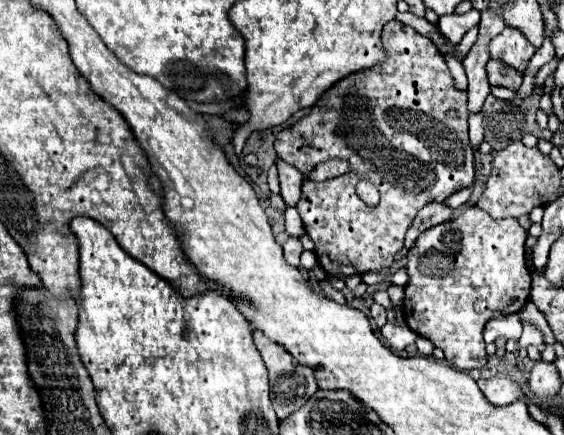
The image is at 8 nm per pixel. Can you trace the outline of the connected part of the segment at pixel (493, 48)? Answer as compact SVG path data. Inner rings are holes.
M506 27L500 35L496 35L490 41L490 59L510 65L510 67L518 69L520 73L526 71L530 57L534 53L535 48L524 37L524 33L520 33L520 29Z

